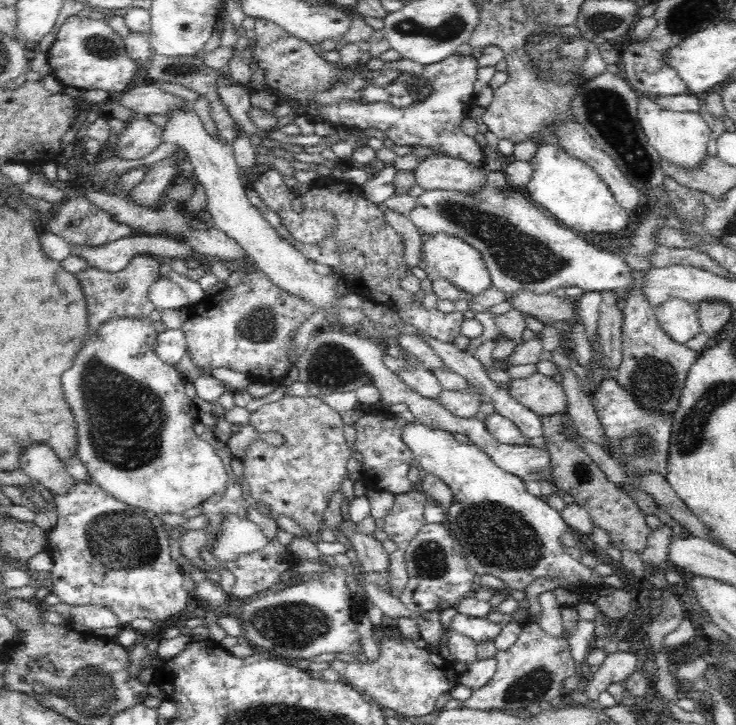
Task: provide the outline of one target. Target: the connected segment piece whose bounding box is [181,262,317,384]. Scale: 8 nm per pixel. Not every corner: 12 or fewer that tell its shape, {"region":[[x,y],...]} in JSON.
{"region":[[242,262],[184,311],[194,366],[272,384],[314,302]]}

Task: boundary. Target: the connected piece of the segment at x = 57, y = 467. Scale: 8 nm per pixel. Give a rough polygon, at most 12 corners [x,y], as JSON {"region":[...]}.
{"region":[[48,446],[24,450],[22,472],[52,494],[76,484]]}

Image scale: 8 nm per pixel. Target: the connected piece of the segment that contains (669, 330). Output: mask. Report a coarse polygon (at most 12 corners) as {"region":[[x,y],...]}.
{"region":[[666,301],[656,319],[684,345],[702,331],[696,305]]}

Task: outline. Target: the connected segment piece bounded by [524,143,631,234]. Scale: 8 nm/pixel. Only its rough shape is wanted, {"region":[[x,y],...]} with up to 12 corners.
{"region":[[557,144],[530,160],[530,198],[575,233],[616,233],[631,212]]}

